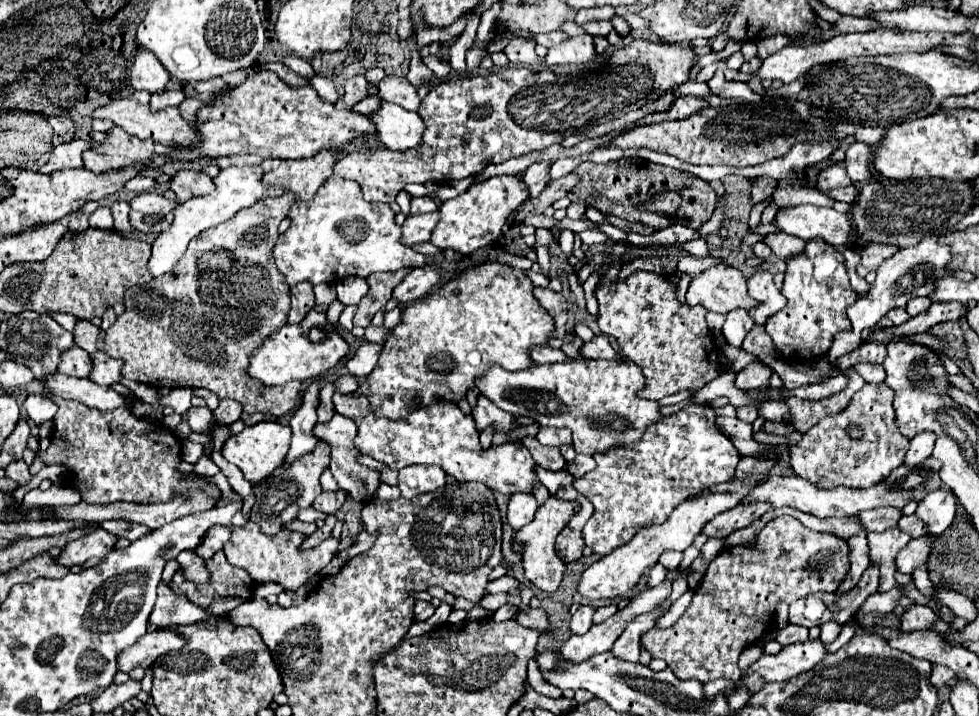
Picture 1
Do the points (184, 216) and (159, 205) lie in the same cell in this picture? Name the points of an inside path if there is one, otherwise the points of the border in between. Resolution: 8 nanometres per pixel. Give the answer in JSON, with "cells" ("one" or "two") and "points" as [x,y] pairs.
{"cells":"two","points":[[158,235],[171,226],[174,220],[174,211],[180,203]]}

